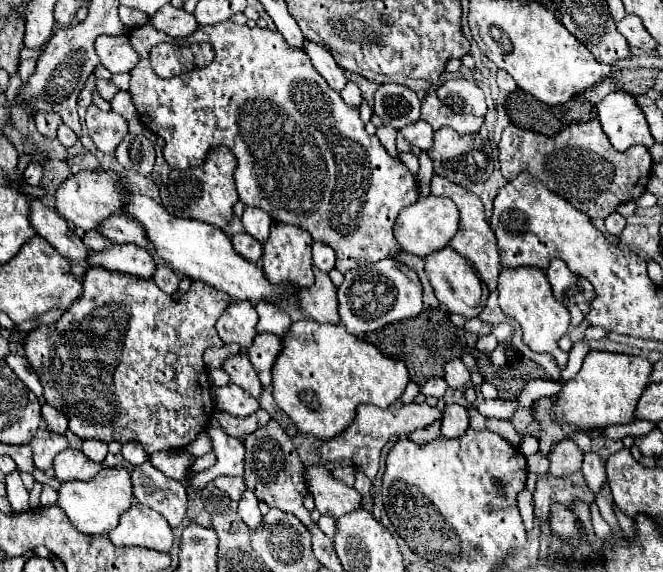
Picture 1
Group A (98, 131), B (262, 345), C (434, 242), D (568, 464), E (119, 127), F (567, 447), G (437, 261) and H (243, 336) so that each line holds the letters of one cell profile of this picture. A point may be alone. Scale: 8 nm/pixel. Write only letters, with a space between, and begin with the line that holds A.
A E
B
C
D F
G
H

